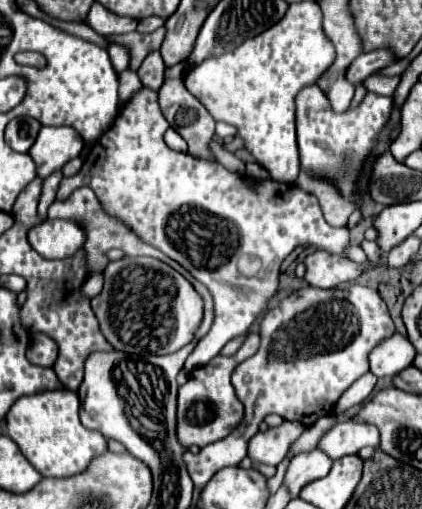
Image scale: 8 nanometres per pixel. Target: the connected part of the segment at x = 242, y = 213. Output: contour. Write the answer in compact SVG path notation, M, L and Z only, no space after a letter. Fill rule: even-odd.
M143 87L121 109L111 129L105 131L101 139L91 147L81 171L75 177L65 177L61 181L57 199L69 197L81 185L91 187L109 215L115 215L121 221L125 221L145 243L157 247L167 257L177 261L209 289L215 303L215 321L209 333L195 345L195 349L185 361L185 369L193 371L195 367L207 365L213 357L219 355L219 351L229 339L247 333L247 329L257 321L257 317L265 311L267 303L275 297L279 289L281 263L297 245L309 245L313 249L323 249L339 257L347 257L345 251L349 247L349 229L331 227L323 219L317 199L297 189L295 185L277 183L271 179L247 185L247 181L239 173L227 171L221 163L195 159L187 153L177 153L169 149L163 141L163 131L167 129L169 123L159 109L157 93ZM243 255L251 255L261 261L263 269L251 279L243 277L237 269L237 261Z

